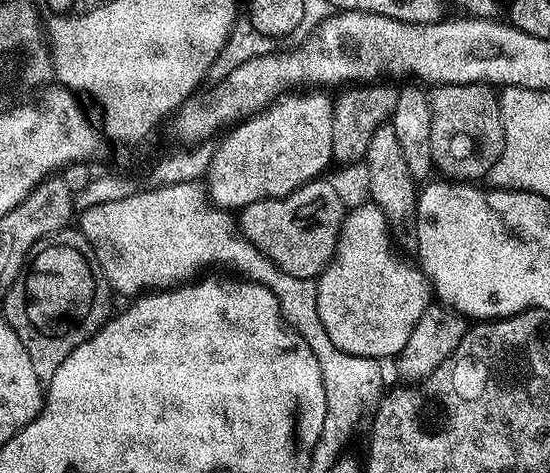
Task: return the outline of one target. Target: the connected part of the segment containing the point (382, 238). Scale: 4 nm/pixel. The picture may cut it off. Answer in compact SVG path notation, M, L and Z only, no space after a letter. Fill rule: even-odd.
M372 200L348 211L341 226L337 252L329 267L316 279L319 320L327 328L327 336L343 352L376 358L396 359L411 340L419 316L434 297L429 277L420 265L404 262L393 254L389 243L391 222Z

